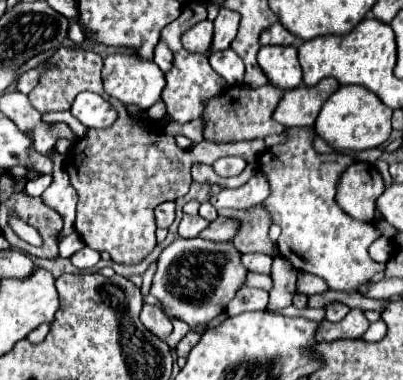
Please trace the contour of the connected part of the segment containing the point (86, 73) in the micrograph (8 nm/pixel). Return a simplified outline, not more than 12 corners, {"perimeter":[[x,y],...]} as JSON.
{"perimeter":[[59,47],[27,97],[40,113],[70,110],[81,91],[105,95],[103,59]]}

